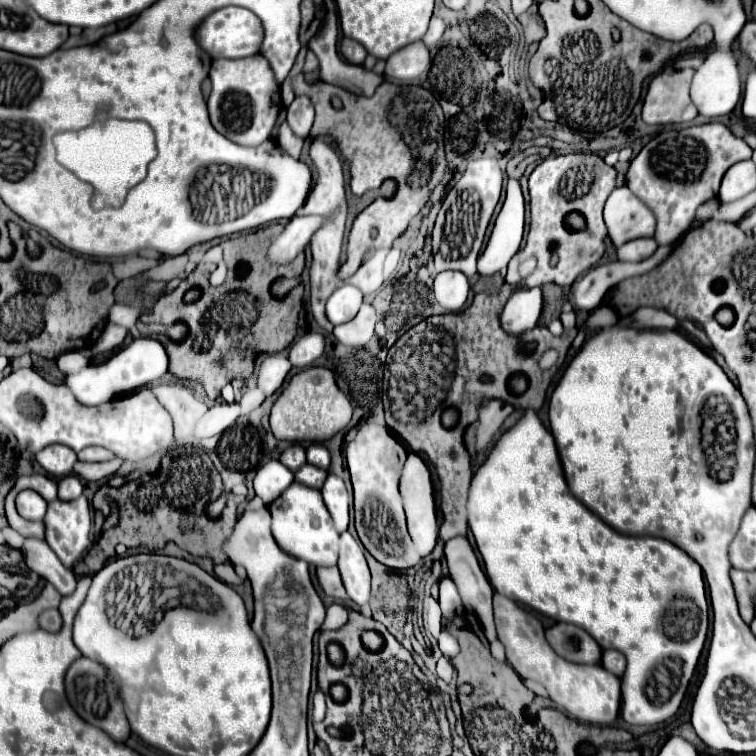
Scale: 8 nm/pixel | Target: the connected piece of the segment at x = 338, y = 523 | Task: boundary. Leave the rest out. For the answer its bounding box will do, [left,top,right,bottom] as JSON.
[322,475,350,533]

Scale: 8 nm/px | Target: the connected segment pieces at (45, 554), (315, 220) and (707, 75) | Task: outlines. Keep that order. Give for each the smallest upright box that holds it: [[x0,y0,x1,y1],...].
[[24,539,76,595],[268,215,322,267],[690,51,740,115]]

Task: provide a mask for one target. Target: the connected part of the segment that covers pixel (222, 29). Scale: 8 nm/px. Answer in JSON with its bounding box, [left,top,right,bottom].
[194,7,262,59]

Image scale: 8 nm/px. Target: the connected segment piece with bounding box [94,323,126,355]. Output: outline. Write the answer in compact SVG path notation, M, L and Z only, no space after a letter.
M110 323L110 325L106 327L106 331L102 333L102 337L96 341L96 345L94 345L94 355L96 355L96 353L102 353L102 351L110 351L110 349L122 345L124 337L126 337L126 329L120 327L120 325Z

